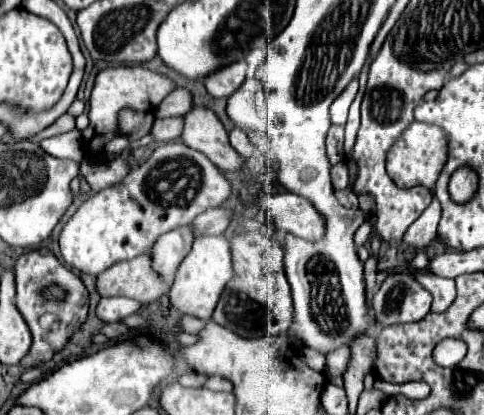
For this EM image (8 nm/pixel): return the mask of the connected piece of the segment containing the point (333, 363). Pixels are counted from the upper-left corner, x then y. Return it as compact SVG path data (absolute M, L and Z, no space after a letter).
M350 347L346 349L336 349L334 353L330 353L326 357L326 367L324 367L324 375L326 379L336 379L342 377L348 369L348 361L350 361Z

